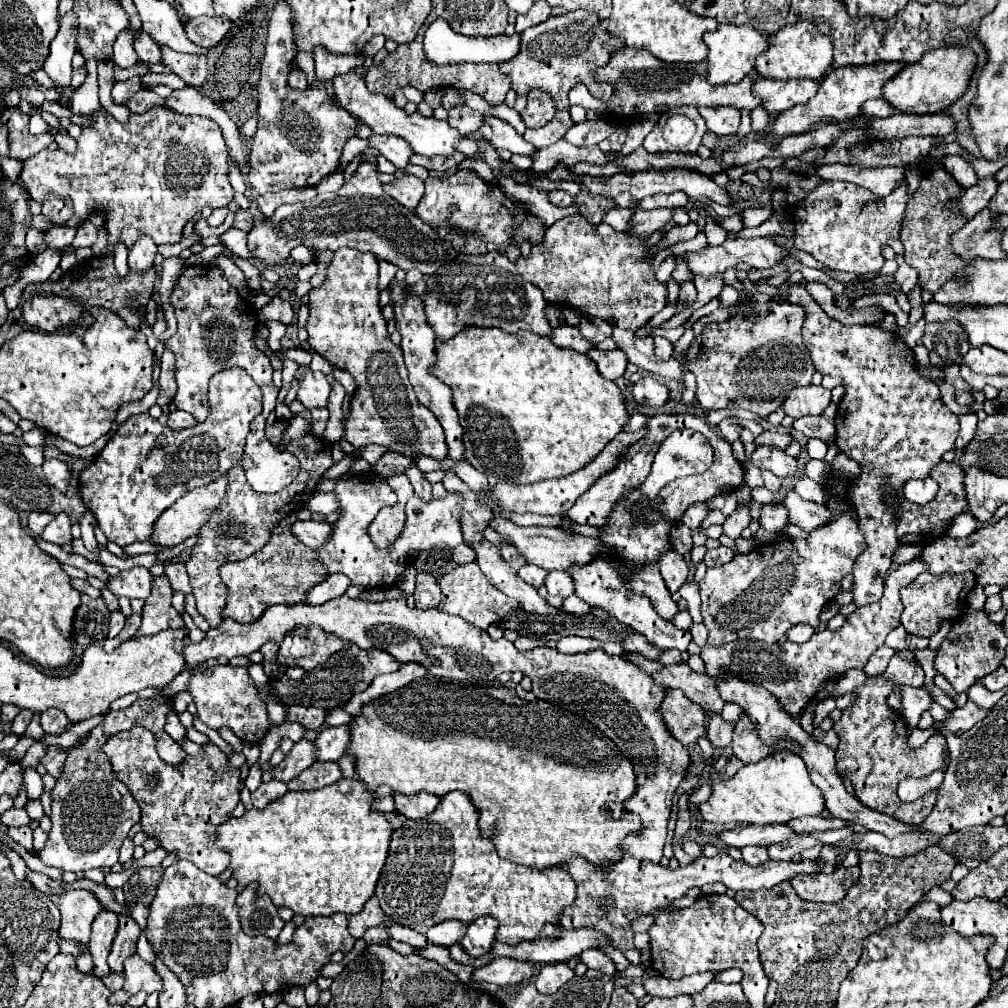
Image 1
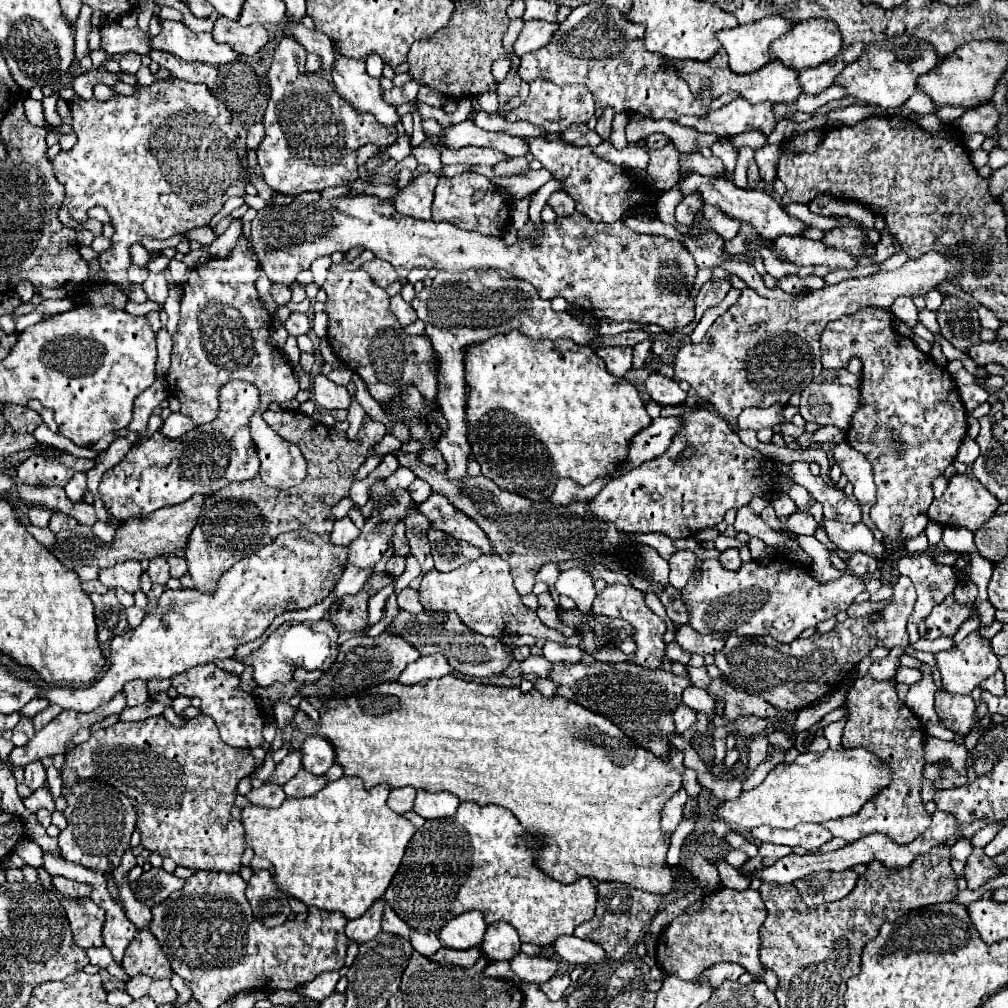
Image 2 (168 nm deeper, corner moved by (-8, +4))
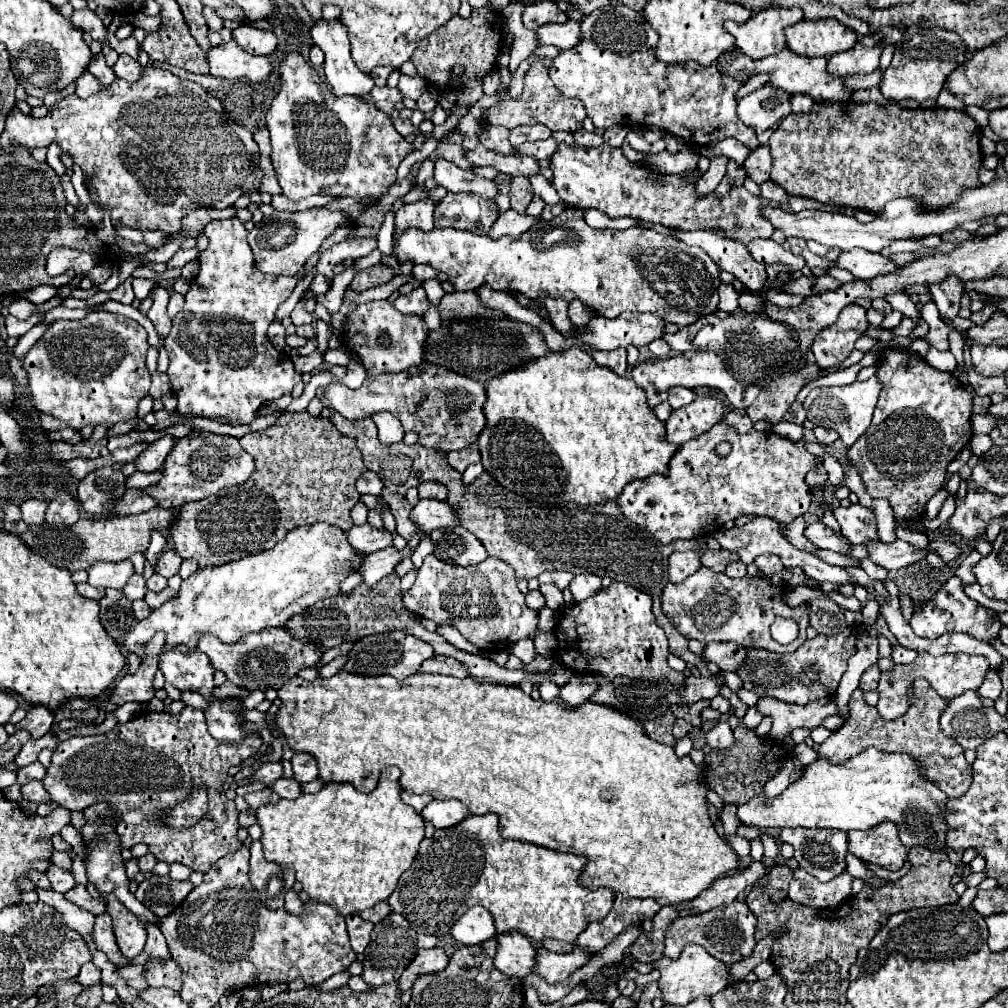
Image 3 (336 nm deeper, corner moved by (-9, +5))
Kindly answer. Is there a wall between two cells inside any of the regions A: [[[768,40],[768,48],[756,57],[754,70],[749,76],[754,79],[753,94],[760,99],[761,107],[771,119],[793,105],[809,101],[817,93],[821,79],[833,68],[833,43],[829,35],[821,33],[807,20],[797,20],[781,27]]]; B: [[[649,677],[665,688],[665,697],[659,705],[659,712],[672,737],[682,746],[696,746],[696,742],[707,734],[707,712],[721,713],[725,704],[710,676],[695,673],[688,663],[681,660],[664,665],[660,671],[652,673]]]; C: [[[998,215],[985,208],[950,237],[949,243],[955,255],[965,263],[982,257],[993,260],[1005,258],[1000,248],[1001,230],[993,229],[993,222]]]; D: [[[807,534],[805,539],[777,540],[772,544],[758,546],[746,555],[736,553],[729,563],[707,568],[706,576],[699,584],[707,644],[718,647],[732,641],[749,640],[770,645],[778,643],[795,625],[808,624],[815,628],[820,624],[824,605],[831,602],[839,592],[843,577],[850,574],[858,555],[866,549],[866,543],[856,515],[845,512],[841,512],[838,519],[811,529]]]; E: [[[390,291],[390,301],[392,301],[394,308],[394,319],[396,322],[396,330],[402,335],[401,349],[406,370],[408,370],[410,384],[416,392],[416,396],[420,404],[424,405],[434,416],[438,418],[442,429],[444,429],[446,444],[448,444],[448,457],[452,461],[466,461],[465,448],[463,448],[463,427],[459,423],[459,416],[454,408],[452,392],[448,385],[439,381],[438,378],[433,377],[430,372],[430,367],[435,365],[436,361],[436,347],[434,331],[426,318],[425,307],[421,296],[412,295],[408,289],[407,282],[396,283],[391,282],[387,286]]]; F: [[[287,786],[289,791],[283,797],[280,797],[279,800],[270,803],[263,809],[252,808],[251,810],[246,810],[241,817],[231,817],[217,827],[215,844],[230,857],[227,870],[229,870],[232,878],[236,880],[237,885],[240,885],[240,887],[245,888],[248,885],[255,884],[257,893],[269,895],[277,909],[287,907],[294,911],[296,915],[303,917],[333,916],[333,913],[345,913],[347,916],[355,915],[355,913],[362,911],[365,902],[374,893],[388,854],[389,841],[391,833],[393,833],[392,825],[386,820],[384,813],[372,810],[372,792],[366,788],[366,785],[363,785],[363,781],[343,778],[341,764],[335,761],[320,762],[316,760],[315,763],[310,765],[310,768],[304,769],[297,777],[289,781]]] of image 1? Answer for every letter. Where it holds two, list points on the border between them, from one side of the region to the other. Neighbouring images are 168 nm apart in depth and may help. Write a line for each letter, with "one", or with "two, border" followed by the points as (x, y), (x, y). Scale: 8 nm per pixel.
A: two, border (754, 71), (762, 77), (780, 80), (800, 77), (820, 80)
B: two, border (665, 689), (679, 688), (706, 712)
C: one
D: one
E: one
F: two, border (343, 778), (339, 778), (332, 784), (320, 788), (289, 790)

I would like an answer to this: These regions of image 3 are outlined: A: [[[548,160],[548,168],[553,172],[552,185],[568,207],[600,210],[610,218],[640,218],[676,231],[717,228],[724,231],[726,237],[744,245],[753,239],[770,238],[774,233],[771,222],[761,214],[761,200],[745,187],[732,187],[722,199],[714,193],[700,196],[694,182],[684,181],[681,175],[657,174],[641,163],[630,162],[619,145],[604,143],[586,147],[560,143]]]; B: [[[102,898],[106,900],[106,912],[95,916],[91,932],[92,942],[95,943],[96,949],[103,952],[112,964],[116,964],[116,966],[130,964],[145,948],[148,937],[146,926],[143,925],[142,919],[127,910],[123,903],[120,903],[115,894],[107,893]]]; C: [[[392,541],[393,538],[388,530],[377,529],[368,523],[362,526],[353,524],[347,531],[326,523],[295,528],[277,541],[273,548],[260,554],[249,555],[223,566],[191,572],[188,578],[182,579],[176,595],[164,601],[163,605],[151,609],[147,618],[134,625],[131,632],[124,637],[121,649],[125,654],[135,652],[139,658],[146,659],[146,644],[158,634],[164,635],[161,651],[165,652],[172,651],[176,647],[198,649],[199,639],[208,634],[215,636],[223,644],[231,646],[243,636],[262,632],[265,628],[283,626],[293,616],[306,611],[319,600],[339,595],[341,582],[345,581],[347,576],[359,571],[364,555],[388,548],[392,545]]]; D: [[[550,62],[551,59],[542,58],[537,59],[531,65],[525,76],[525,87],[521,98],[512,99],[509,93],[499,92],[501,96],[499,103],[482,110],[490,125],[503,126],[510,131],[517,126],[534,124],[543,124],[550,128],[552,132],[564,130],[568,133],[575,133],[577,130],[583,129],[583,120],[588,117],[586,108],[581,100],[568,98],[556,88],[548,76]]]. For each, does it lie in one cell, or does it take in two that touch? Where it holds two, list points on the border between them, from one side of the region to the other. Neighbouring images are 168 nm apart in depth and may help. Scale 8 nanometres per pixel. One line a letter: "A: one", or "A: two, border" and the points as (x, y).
A: one
B: two, border (106, 911), (111, 918), (112, 931), (118, 950), (130, 962)
C: two, border (346, 531), (347, 542), (363, 555)
D: one

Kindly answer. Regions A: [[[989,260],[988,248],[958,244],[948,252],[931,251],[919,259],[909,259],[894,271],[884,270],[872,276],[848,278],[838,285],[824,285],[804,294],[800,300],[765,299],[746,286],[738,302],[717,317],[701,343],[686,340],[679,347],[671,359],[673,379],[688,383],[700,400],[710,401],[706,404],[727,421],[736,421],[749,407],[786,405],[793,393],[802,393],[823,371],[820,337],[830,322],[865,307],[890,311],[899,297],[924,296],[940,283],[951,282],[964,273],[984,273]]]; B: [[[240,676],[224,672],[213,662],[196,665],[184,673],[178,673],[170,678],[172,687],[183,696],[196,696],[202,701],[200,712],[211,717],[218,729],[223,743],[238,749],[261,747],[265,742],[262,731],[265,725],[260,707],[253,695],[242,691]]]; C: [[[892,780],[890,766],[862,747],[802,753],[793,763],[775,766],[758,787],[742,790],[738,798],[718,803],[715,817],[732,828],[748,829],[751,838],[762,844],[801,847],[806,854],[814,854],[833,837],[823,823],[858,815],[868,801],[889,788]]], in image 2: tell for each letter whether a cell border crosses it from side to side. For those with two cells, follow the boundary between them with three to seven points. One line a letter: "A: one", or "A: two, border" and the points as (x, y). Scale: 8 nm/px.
A: one
B: one
C: two, border (822, 824), (801, 822), (792, 828), (761, 825), (754, 827), (750, 831)

